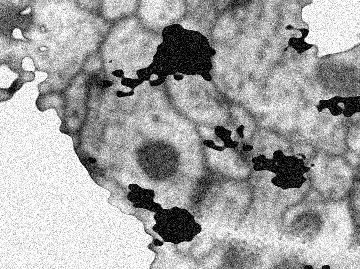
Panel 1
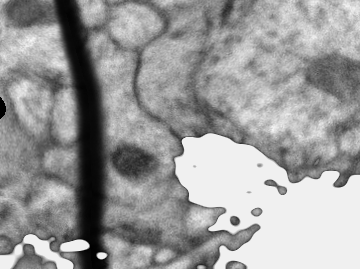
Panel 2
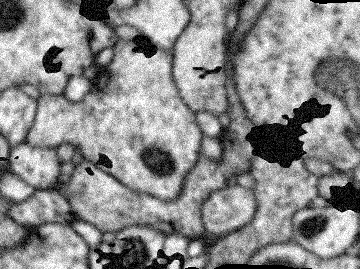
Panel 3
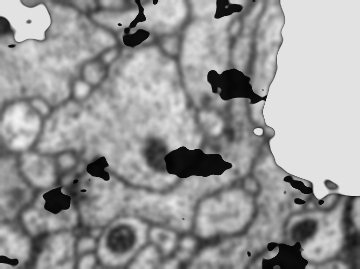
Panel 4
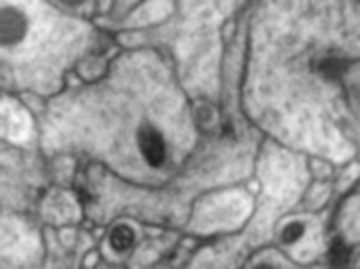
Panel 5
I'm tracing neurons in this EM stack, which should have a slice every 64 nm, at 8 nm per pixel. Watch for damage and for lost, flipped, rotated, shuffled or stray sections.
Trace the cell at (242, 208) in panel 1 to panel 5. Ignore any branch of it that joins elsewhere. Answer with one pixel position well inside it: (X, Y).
(225, 212)

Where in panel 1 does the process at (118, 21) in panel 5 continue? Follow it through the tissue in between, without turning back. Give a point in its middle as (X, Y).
(159, 8)

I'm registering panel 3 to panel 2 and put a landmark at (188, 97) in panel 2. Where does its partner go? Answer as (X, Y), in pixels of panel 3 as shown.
(220, 85)

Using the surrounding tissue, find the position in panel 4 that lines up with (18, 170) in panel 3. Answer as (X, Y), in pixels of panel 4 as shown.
(20, 171)

